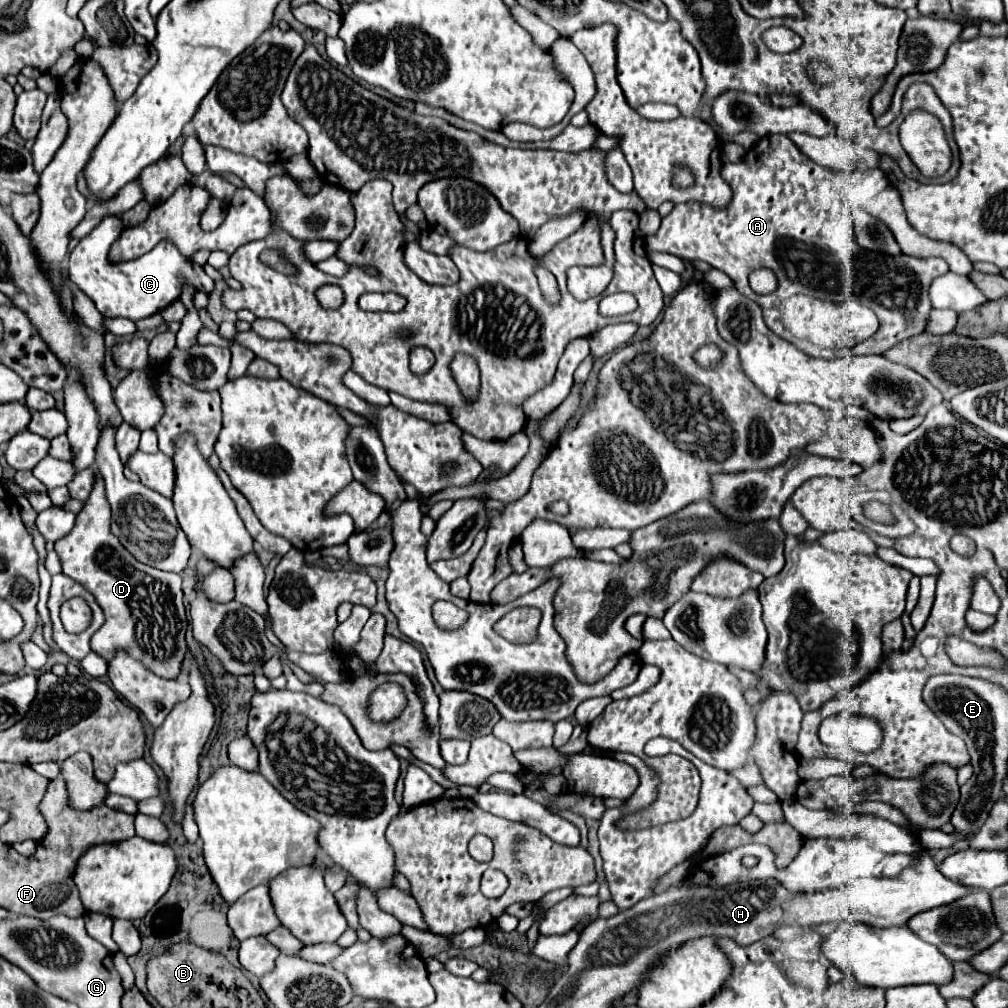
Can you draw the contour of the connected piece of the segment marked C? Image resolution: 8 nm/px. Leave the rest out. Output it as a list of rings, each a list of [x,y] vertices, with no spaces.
[[[105,217],[87,237],[69,255],[69,279],[85,295],[93,299],[99,313],[105,317],[127,317],[131,321],[149,317],[163,311],[167,305],[179,299],[185,285],[191,285],[195,291],[209,293],[213,289],[211,277],[197,265],[193,265],[173,243],[159,243],[151,253],[141,255],[139,259],[111,265],[107,261],[107,251],[123,231],[123,221],[119,217]]]

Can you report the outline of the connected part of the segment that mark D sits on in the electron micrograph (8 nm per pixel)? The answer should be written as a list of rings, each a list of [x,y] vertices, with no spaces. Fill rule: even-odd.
[[[99,475],[89,499],[77,513],[73,529],[55,543],[63,573],[87,587],[105,613],[105,623],[91,637],[91,651],[103,655],[107,663],[111,663],[115,651],[131,651],[155,675],[177,679],[187,653],[181,575],[139,563],[111,533],[109,519],[111,511],[105,499],[103,477]]]

